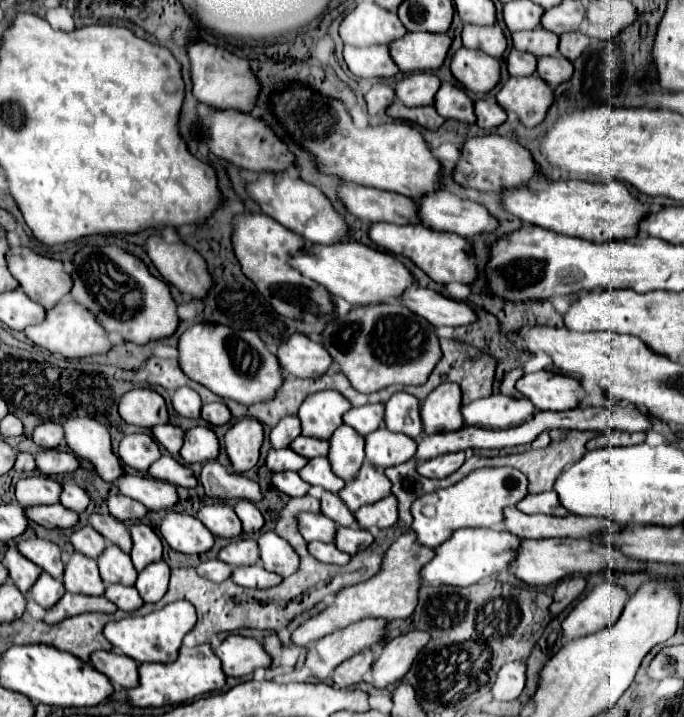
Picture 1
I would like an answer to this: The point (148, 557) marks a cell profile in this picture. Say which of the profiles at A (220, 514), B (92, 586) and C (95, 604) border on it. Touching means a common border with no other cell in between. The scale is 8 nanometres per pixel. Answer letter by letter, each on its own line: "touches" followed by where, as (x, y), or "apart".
A: apart
B: apart
C: apart

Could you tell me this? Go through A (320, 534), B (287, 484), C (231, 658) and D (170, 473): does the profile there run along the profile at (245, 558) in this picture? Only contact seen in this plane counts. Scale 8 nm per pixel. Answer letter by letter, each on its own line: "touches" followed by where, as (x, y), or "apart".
A: apart
B: apart
C: apart
D: apart

